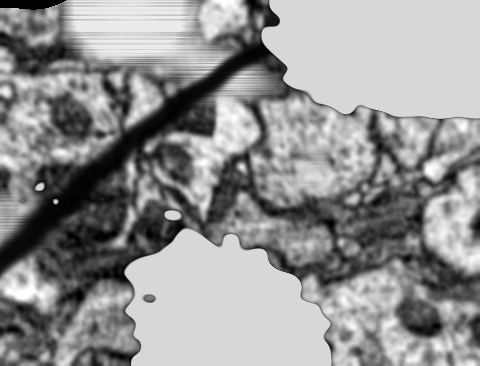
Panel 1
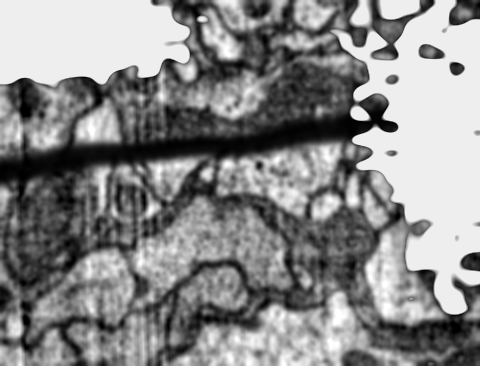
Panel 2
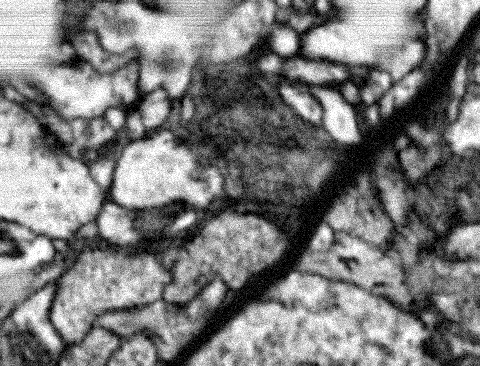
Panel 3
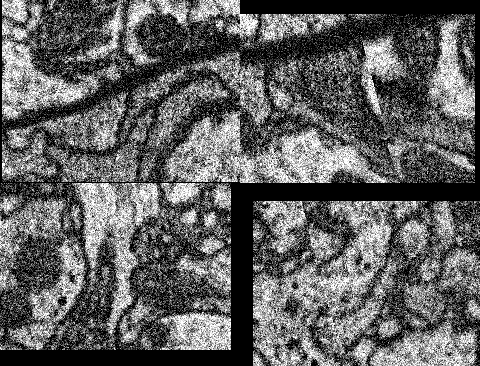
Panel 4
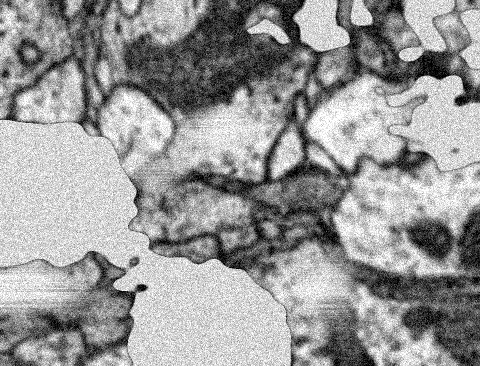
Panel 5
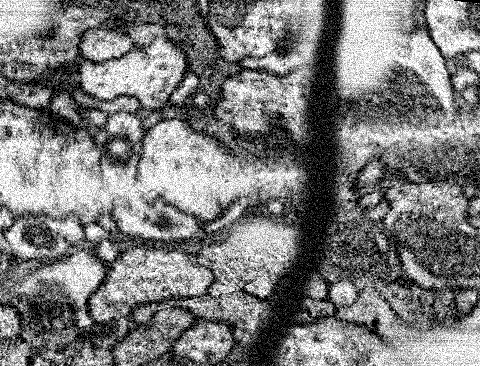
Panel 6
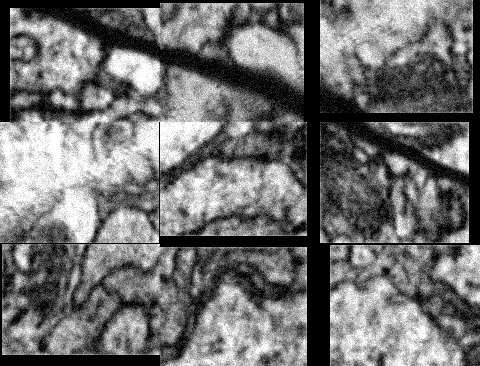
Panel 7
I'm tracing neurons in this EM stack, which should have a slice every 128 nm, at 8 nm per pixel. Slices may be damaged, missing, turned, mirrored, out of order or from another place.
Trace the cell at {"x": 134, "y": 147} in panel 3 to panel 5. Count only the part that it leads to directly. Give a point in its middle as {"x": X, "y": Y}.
{"x": 129, "y": 133}

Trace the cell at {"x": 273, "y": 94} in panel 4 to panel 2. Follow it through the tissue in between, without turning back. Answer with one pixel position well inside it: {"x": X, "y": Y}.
{"x": 305, "y": 279}

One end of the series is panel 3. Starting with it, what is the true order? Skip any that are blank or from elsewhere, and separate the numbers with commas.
3, 6, 7, 5, 2, 1, 4

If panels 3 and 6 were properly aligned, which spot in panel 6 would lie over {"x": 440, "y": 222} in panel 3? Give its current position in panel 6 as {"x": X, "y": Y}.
{"x": 467, "y": 270}

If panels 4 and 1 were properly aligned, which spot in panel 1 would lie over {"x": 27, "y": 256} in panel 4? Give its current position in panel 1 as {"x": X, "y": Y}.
{"x": 64, "y": 123}

